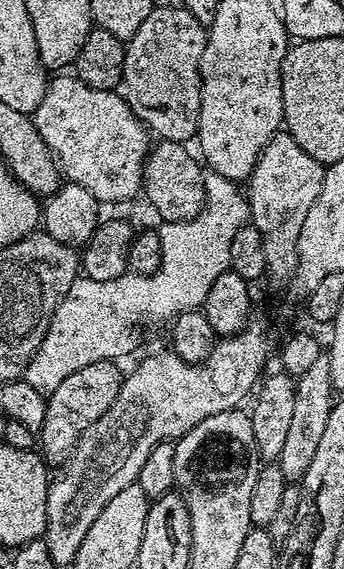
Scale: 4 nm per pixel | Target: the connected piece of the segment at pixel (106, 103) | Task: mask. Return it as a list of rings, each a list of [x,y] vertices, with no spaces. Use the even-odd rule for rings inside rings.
[[[56,75],[49,80],[34,114],[38,135],[56,158],[60,172],[71,184],[86,187],[97,201],[128,201],[141,192],[144,184],[144,161],[150,148],[149,130],[132,114],[132,109],[119,92],[95,89],[82,83],[75,75]]]

